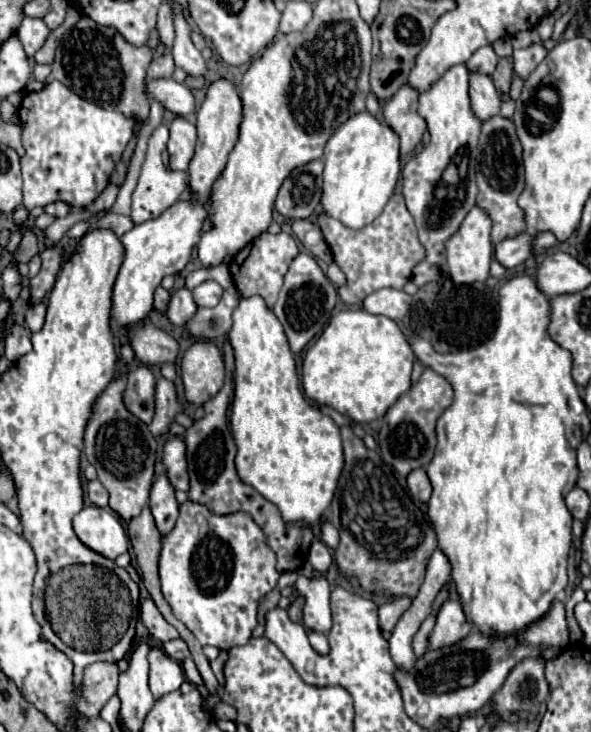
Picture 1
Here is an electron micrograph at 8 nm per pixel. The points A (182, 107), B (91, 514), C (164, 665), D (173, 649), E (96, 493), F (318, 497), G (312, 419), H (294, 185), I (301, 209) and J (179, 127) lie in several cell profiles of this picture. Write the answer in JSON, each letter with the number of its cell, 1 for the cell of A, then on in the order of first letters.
{"A":1,"B":2,"C":3,"D":4,"E":5,"F":6,"G":6,"H":7,"I":7,"J":8}

